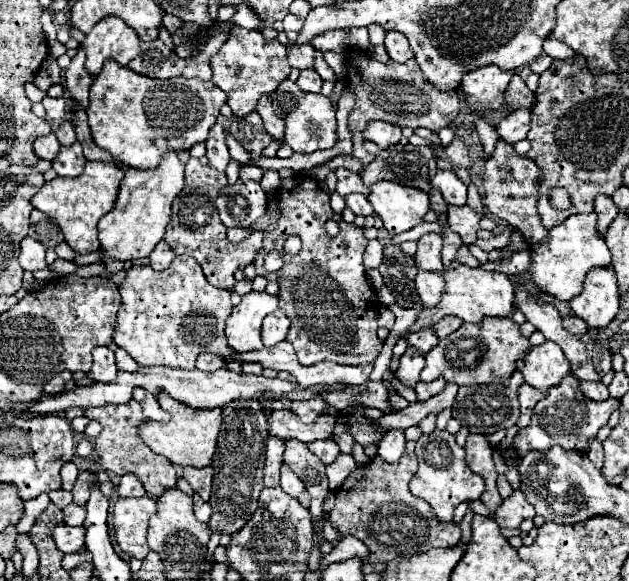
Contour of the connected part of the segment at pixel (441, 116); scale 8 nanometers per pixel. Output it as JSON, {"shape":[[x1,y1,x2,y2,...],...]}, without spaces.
{"shape":[[355,52,347,54,347,82,355,86,357,94,357,104,349,114,349,132,353,136,353,146,355,146,355,156,361,160,362,170,375,159,373,155,365,150,359,143,363,143,363,128,367,122,373,120,385,120,393,122,399,126,409,126,409,128,427,128,431,132,439,132,445,128,449,122,455,120,459,114,459,94,457,92,441,92,433,84,427,84,427,78,423,76,419,64,415,58,399,64,399,62,377,62,365,52]]}

